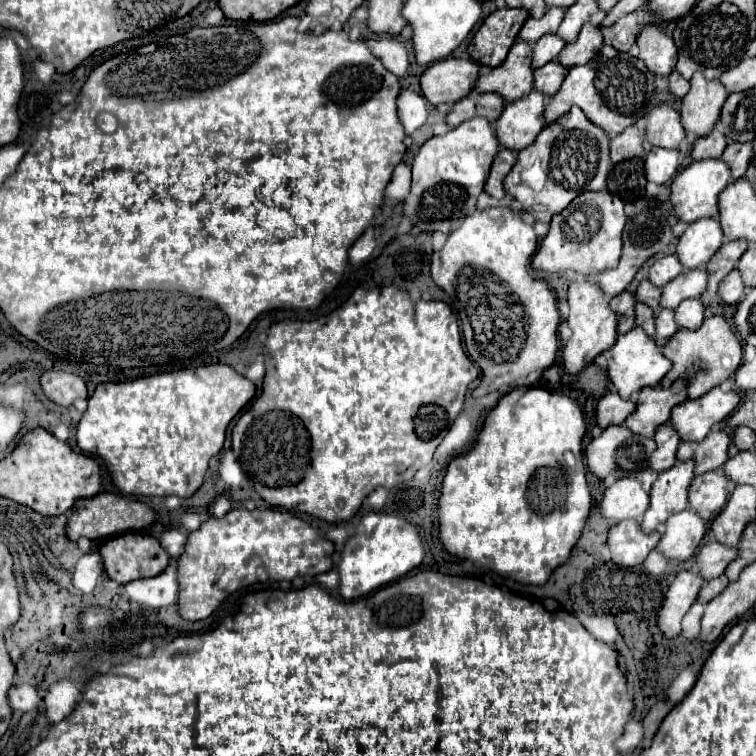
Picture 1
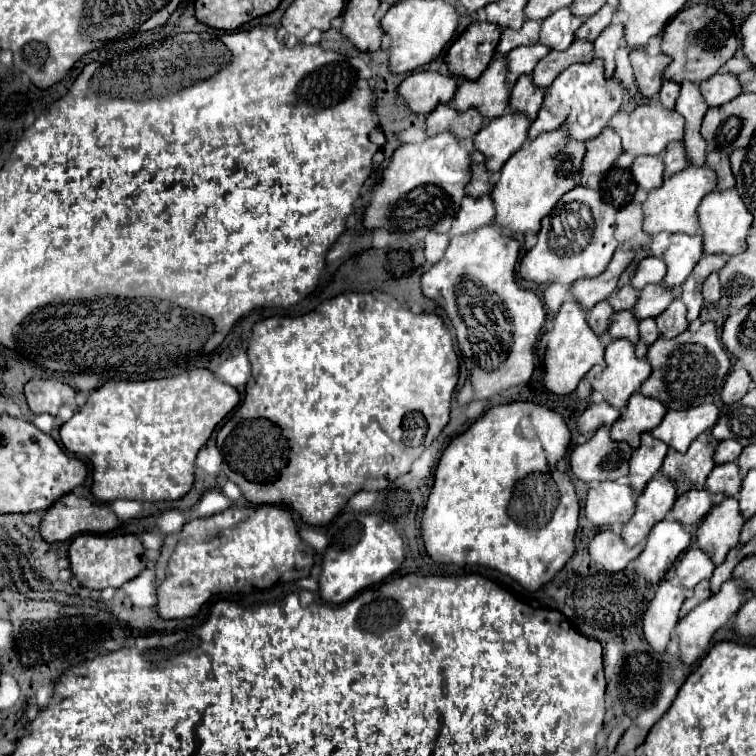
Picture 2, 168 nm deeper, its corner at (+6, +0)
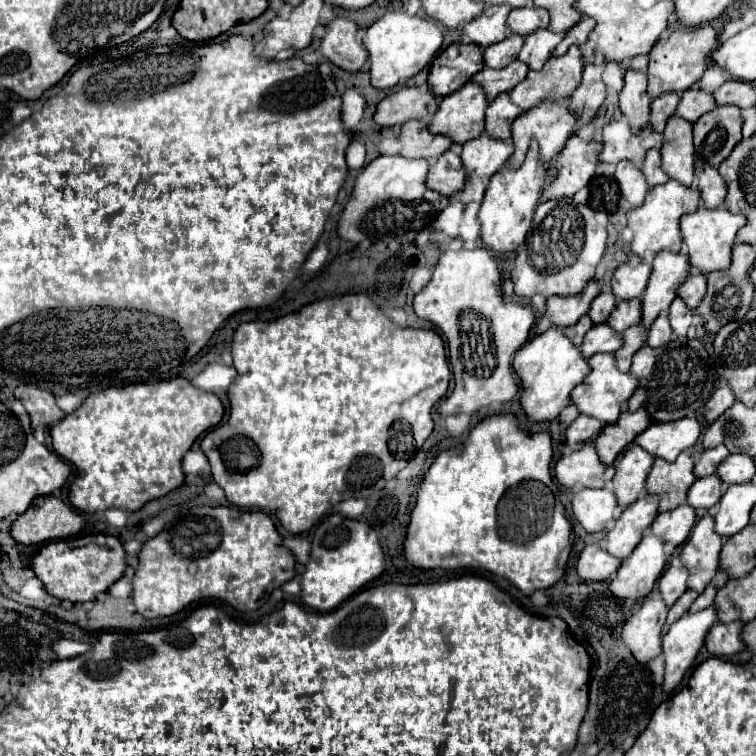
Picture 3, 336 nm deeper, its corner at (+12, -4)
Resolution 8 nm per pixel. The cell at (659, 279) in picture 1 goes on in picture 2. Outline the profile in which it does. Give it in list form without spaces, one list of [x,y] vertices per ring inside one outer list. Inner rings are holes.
[[[646,256],[644,260],[640,260],[636,272],[630,278],[630,284],[636,290],[642,290],[648,284],[662,282],[664,276],[666,276],[666,264],[660,258],[656,258],[656,256]]]

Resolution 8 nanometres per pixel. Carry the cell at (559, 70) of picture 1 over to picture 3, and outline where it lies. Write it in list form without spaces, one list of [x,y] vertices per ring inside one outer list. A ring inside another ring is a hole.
[[[510,92],[498,94],[496,100],[490,102],[488,106],[488,122],[486,122],[486,132],[500,138],[500,140],[510,140],[512,136],[512,122],[522,114],[520,106],[516,106],[510,100]]]

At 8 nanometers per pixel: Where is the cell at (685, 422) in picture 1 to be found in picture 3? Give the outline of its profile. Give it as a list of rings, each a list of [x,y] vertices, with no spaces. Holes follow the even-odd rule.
[[[680,418],[674,422],[654,422],[636,438],[636,442],[646,452],[672,462],[678,458],[682,450],[698,442],[700,432],[702,432],[702,424],[696,418]]]

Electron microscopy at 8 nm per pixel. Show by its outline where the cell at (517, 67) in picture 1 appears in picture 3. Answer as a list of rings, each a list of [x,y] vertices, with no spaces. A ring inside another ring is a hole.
[[[470,80],[466,86],[440,100],[430,126],[440,134],[448,134],[454,142],[464,144],[486,130],[486,108],[488,98],[484,88]]]

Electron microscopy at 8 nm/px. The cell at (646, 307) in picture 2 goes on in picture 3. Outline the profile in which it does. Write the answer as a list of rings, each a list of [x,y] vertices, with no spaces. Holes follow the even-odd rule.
[[[640,298],[622,300],[620,304],[616,304],[612,318],[608,318],[608,324],[616,328],[618,332],[624,332],[626,328],[640,324],[640,322],[642,322],[642,300]]]

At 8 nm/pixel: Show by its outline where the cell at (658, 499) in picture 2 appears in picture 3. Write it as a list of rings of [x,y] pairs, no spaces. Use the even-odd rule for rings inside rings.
[[[646,492],[634,504],[630,504],[620,518],[614,522],[614,528],[606,534],[608,538],[608,552],[616,558],[628,558],[632,550],[638,546],[642,536],[652,526],[658,514],[660,498],[656,494]]]

